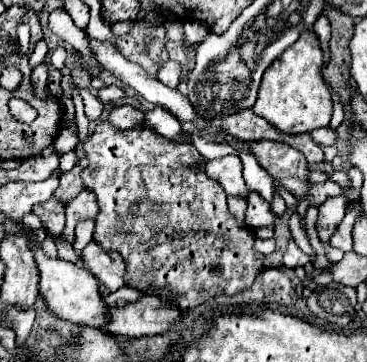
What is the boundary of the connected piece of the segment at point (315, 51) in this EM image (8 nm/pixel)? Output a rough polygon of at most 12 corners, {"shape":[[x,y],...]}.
{"shape":[[311,30],[263,74],[253,112],[283,134],[327,126],[333,106]]}

